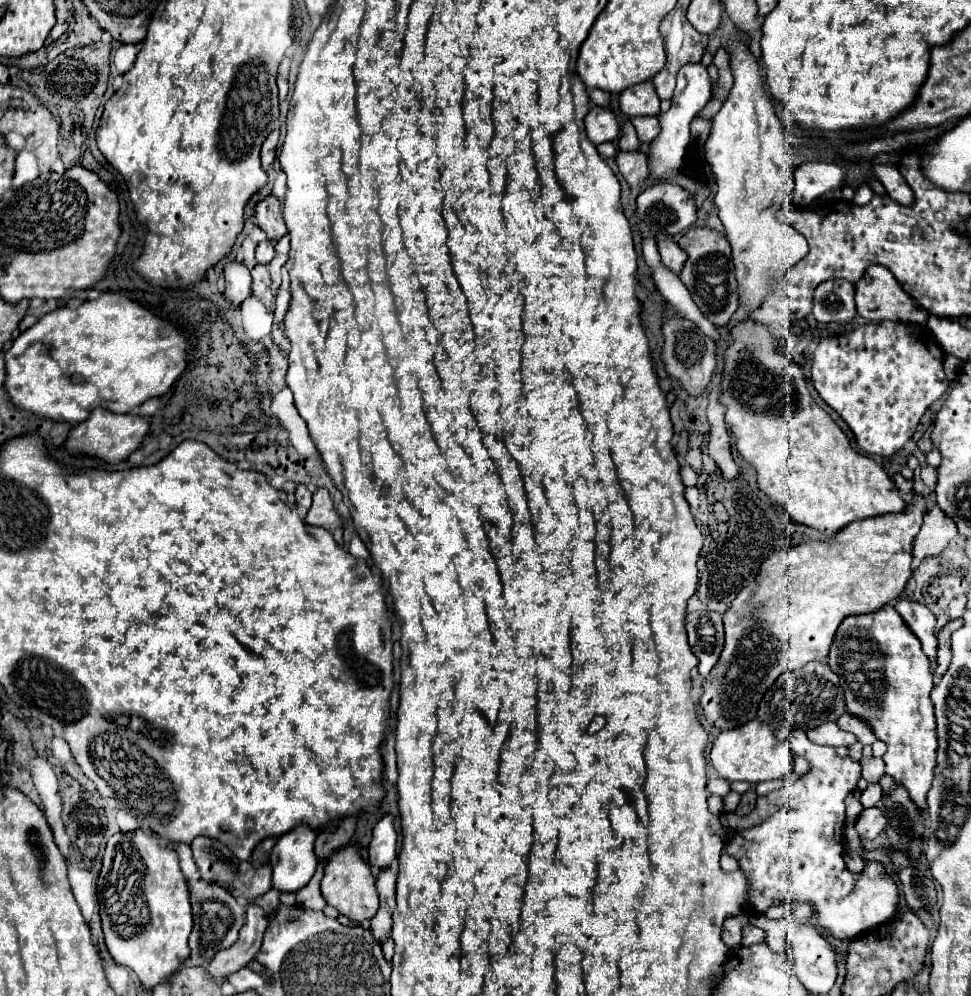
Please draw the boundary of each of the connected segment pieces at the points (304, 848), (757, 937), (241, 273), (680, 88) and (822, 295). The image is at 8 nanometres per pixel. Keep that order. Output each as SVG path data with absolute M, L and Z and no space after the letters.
M299 823L293 831L281 835L271 851L273 887L277 891L299 891L315 873L315 839L317 831Z
M747 925L743 927L743 943L741 945L759 945L765 941L765 931L755 927L755 925Z
M229 261L223 269L225 295L233 305L241 305L251 293L251 273L241 261Z
M703 63L683 65L677 73L677 87L675 87L675 93L671 99L671 109L667 113L659 115L663 129L661 129L659 137L651 143L651 155L649 155L651 181L663 181L663 179L669 179L673 173L679 173L679 169L685 163L687 149L691 143L689 125L691 125L693 117L709 103L709 99L711 99L711 79L707 75L707 67Z
M837 279L821 283L815 291L811 313L821 323L851 321L857 315L855 285Z

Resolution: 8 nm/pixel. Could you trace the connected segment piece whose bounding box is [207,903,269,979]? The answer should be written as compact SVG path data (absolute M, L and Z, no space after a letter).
M249 903L247 911L245 911L245 925L241 927L239 939L229 949L217 951L217 955L213 957L213 961L207 967L209 975L213 979L223 979L223 977L229 977L231 973L243 969L249 961L253 961L257 951L261 949L267 921L269 921L267 913L259 905Z

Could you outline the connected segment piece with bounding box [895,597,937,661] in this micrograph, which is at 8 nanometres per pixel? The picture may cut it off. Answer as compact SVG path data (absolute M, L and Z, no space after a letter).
M901 597L895 601L895 609L897 613L903 617L903 621L911 627L911 631L919 637L925 655L935 661L935 653L937 653L937 639L935 639L935 615L929 611L929 607L925 607L919 601Z

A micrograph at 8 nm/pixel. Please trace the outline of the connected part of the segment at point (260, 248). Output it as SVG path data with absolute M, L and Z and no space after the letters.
M267 239L267 241L261 241L259 245L257 245L257 261L261 263L261 265L267 265L271 259L275 257L275 247L273 247L273 243Z

